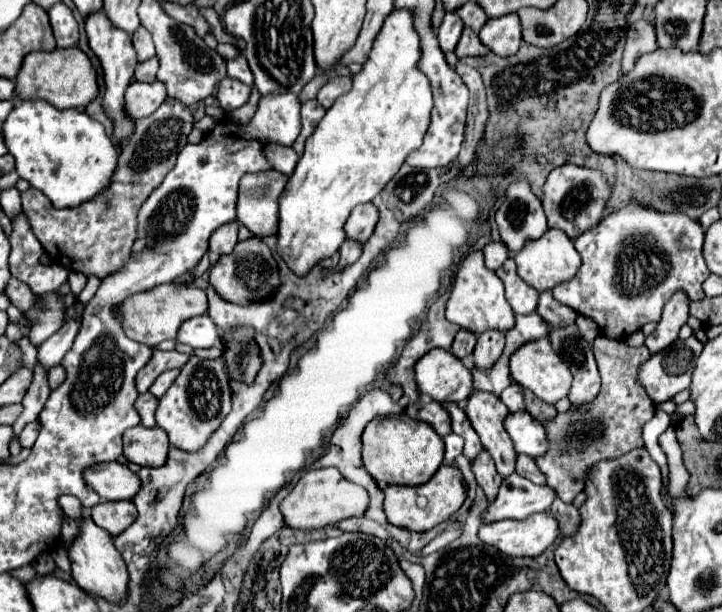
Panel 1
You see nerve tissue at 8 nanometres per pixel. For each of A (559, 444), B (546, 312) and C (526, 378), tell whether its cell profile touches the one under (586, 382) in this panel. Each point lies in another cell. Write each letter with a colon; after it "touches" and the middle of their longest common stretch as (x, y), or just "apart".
A: touches (599, 377)
B: touches (561, 326)
C: touches (563, 361)

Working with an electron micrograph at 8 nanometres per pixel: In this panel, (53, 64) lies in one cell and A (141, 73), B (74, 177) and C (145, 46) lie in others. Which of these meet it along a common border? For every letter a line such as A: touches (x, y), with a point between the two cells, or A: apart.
A: apart
B: touches (49, 103)
C: apart

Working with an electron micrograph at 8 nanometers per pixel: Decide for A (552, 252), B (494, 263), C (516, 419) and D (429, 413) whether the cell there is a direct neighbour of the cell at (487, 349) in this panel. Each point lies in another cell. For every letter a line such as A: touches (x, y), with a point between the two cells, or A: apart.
A: apart
B: apart
C: apart
D: apart

